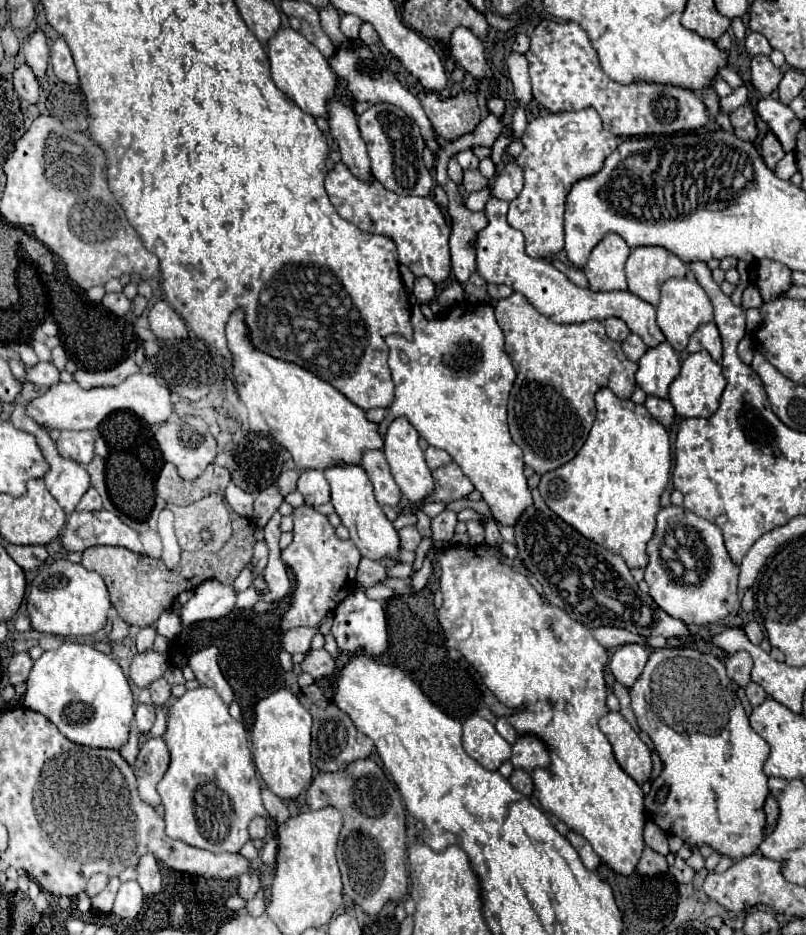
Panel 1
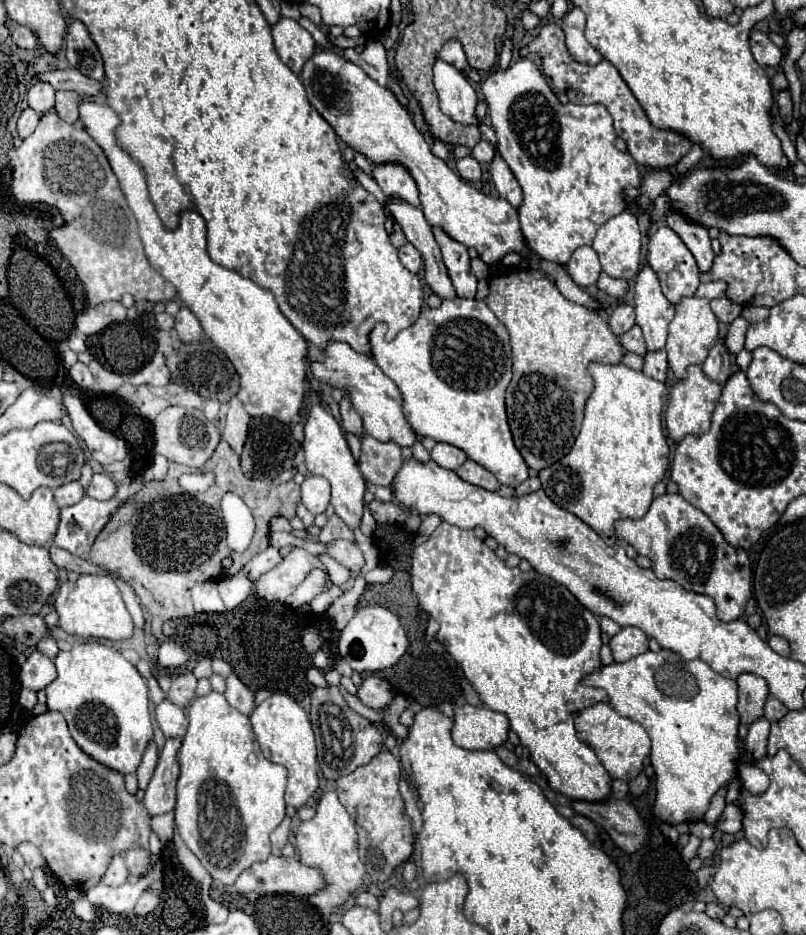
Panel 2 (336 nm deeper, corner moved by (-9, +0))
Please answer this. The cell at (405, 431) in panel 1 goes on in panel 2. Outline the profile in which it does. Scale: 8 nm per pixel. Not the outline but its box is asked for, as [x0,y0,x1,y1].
[310,341,416,447]

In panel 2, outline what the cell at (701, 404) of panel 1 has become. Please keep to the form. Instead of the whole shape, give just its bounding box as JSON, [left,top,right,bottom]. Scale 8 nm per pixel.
[664,365,722,443]

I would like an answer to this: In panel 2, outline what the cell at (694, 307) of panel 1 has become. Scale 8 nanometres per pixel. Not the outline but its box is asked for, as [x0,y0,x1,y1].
[666,297,718,379]

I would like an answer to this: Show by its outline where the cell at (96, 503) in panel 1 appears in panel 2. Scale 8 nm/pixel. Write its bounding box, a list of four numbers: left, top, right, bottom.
[88,473,116,501]

